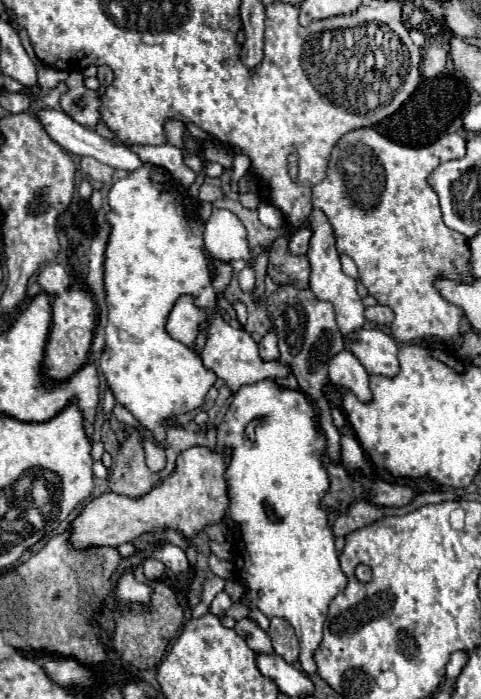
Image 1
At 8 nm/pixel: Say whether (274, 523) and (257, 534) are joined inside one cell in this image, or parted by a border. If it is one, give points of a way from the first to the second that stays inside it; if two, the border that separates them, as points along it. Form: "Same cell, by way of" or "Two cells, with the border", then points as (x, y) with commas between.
Same cell, by way of (266, 538)

